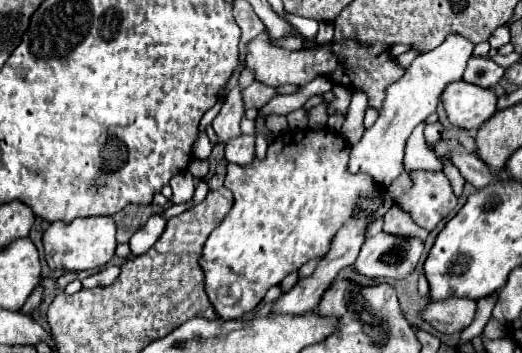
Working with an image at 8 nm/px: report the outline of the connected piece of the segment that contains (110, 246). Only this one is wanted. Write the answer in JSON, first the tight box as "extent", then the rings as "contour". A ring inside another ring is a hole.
{"extent":[43,216,115,270],"contour":[[[91,216],[91,218],[79,218],[71,224],[53,222],[43,232],[43,248],[45,248],[45,260],[51,270],[91,270],[97,266],[105,266],[111,256],[115,254],[115,222],[113,218],[103,216]]]}

